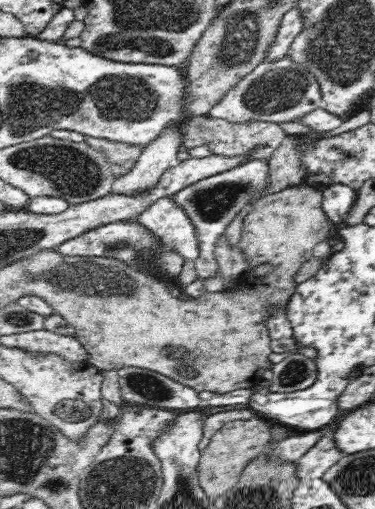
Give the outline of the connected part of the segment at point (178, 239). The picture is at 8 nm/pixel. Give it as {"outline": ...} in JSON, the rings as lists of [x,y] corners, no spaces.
{"outline":[[[171,197],[160,198],[135,219],[151,229],[162,242],[185,259],[199,258],[199,241],[195,227],[185,211]]]}

